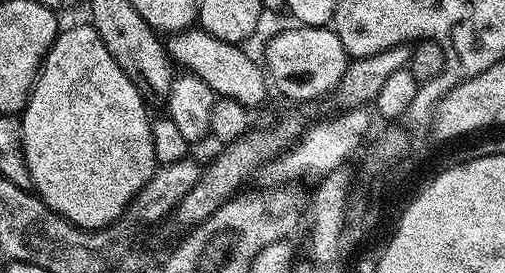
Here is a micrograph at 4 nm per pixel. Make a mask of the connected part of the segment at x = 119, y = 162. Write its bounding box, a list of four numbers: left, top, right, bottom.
[21,22,157,230]

